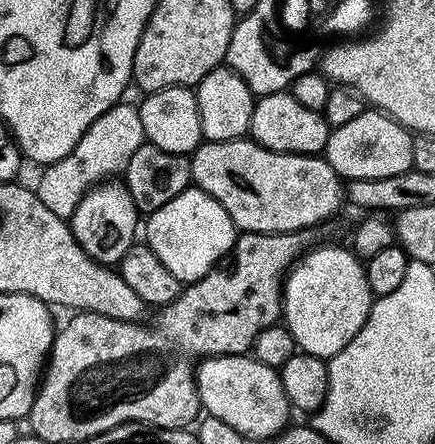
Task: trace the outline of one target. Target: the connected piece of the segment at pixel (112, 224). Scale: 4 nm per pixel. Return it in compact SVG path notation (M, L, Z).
M106 181L92 187L79 201L75 213L71 216L71 226L75 241L96 263L106 265L120 264L121 259L135 245L133 239L139 235L139 212L124 182Z

